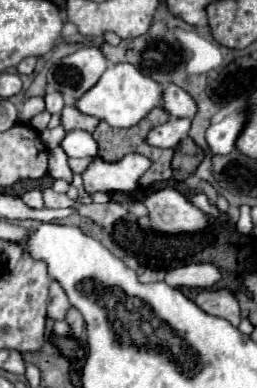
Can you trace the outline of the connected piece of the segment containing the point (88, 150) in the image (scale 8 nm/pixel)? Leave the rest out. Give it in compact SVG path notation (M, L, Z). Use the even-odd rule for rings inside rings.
M82 130L68 132L62 142L62 148L70 158L96 158L98 156L98 142L92 138L92 134L82 132Z

